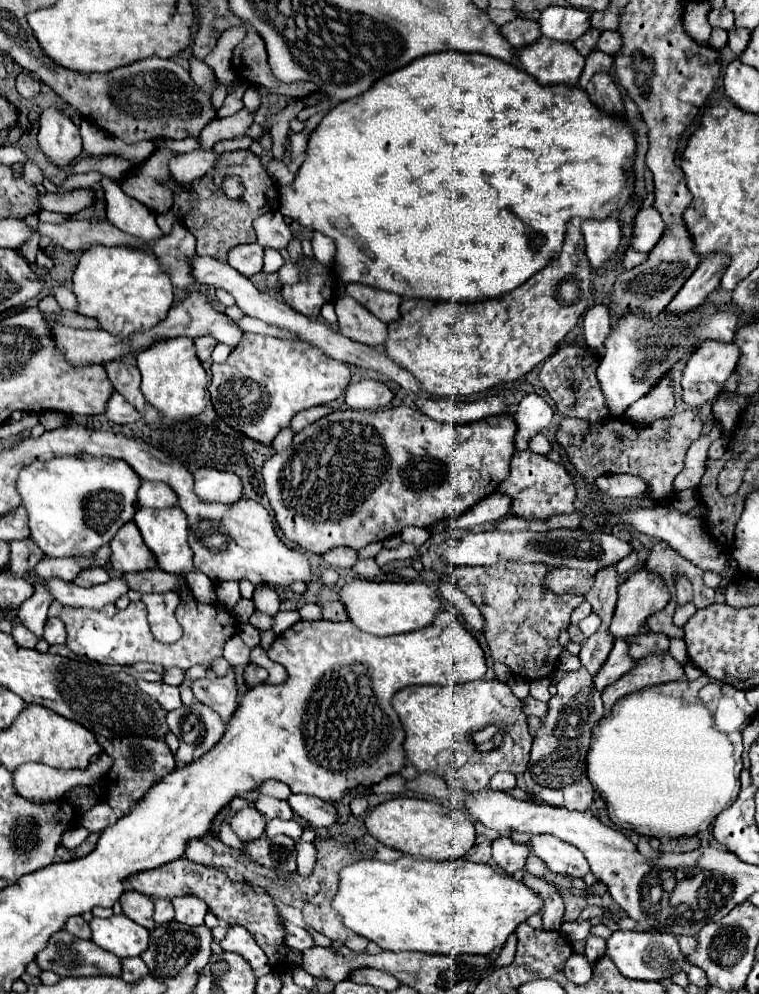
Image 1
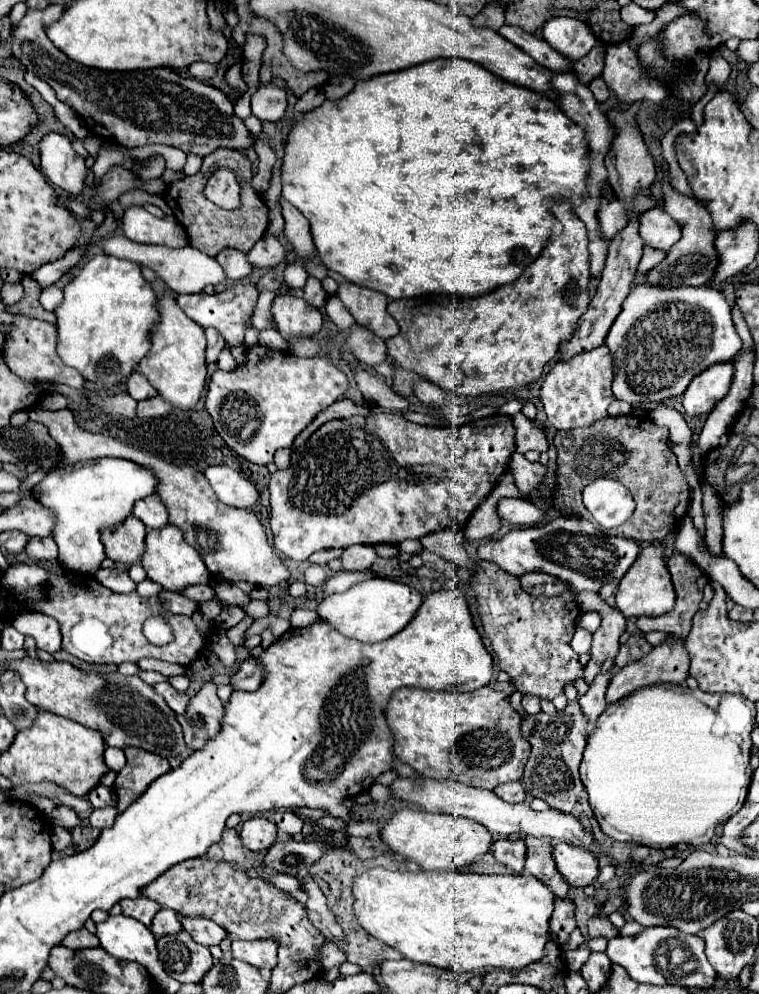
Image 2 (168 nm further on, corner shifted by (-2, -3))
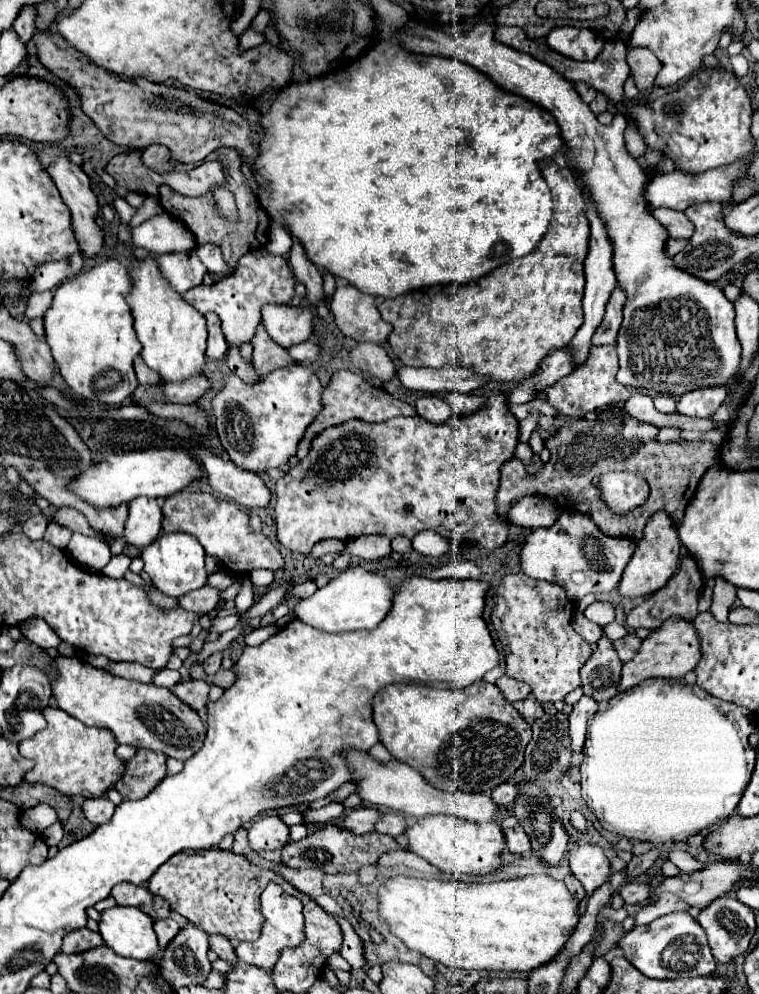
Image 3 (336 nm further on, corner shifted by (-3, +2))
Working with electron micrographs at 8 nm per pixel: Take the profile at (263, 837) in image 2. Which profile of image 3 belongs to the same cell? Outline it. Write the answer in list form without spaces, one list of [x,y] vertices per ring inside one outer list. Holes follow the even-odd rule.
[[[260,817],[248,829],[250,847],[258,853],[262,851],[276,851],[290,843],[290,827],[284,825],[280,817]]]

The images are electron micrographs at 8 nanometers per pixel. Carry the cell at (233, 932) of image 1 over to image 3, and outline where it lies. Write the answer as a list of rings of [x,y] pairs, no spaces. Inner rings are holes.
[[[270,883],[264,889],[264,893],[262,893],[262,913],[266,917],[262,935],[256,941],[244,941],[244,943],[240,943],[236,947],[236,955],[238,955],[238,961],[242,961],[242,963],[248,963],[248,965],[254,965],[254,967],[272,971],[274,965],[276,965],[276,961],[280,959],[280,951],[282,949],[302,945],[302,941],[304,941],[302,903],[296,897],[284,893],[280,885]]]

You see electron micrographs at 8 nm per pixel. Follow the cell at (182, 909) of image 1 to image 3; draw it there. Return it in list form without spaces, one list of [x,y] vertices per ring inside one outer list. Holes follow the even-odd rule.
[[[210,935],[210,949],[216,951],[218,957],[222,961],[226,961],[230,967],[238,963],[238,957],[236,957],[236,953],[234,953],[234,949],[232,949],[232,945],[230,945],[230,941],[226,937],[222,937],[222,935]]]

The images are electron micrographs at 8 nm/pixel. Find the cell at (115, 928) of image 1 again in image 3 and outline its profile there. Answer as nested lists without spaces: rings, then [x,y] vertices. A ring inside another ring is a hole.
[[[116,905],[102,913],[100,935],[118,955],[152,961],[158,953],[158,941],[152,925],[154,919],[140,907]]]

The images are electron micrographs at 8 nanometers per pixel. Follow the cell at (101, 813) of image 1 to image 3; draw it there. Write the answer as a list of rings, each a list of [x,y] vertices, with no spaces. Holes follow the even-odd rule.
[[[98,797],[98,799],[86,799],[82,803],[82,813],[84,817],[94,823],[94,825],[102,825],[108,823],[114,815],[114,803],[108,797]]]

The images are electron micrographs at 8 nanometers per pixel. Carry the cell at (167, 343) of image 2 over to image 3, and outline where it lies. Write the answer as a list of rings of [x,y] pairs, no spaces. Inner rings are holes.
[[[148,255],[146,259],[130,259],[130,265],[128,265],[128,275],[130,275],[130,281],[132,281],[132,289],[128,291],[128,307],[132,311],[132,317],[134,317],[134,329],[136,329],[136,335],[138,335],[138,341],[142,343],[142,357],[146,361],[146,365],[154,371],[160,373],[160,377],[164,381],[184,381],[192,375],[198,375],[202,373],[202,367],[206,363],[206,321],[204,321],[204,315],[200,315],[196,309],[192,309],[184,297],[180,293],[176,293],[168,281],[164,279],[164,275],[160,273],[160,267],[156,265],[156,257],[154,255]]]

